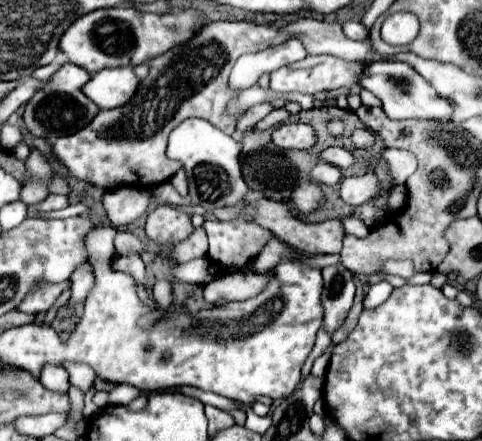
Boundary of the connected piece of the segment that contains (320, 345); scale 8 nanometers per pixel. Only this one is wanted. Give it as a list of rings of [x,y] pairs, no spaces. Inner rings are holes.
[[[320,330],[318,332],[318,336],[316,336],[316,344],[314,344],[314,348],[312,348],[312,352],[310,352],[310,356],[308,356],[308,360],[304,362],[304,368],[302,368],[302,378],[306,378],[308,374],[310,374],[310,368],[312,368],[312,364],[314,364],[314,360],[330,346],[330,336],[324,332],[324,330]]]

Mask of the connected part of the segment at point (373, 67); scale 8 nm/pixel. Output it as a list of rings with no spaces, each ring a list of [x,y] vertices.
[[[372,62],[368,68],[364,68],[364,76],[360,76],[358,86],[370,90],[374,96],[382,100],[384,112],[392,120],[406,120],[406,118],[432,118],[432,120],[450,120],[450,104],[440,98],[434,88],[416,74],[408,64],[404,62]]]

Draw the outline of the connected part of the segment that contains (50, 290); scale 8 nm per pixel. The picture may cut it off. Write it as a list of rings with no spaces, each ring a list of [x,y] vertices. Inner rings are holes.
[[[41,284],[28,294],[17,308],[21,312],[37,314],[47,312],[64,290],[64,284]]]

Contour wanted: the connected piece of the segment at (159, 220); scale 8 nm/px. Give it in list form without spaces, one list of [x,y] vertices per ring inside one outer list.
[[[158,205],[148,214],[145,231],[150,240],[167,246],[186,240],[194,227],[191,218],[176,207]]]

